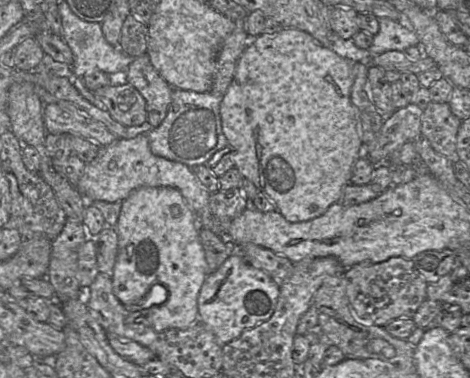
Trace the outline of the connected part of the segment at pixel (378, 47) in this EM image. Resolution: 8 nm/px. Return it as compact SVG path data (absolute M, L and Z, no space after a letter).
M388 17L378 18L378 21L379 31L374 35L372 44L368 48L371 56L393 50L405 51L408 47L419 45L417 35L398 21Z

